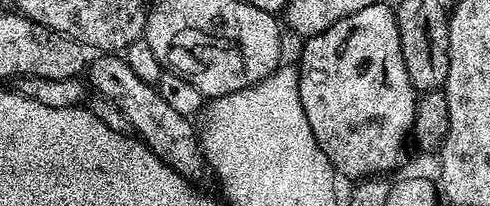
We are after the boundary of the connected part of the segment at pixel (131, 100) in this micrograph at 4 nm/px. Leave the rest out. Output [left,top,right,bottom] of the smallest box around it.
[89,55,205,179]

